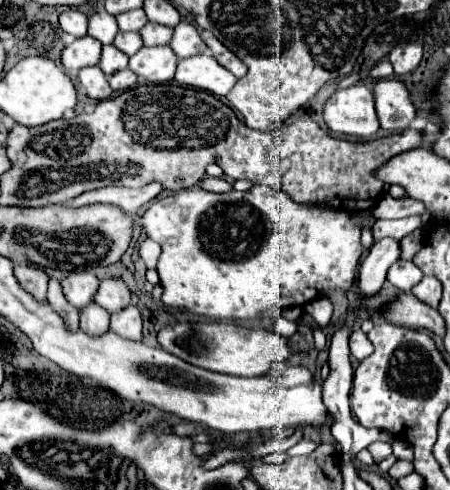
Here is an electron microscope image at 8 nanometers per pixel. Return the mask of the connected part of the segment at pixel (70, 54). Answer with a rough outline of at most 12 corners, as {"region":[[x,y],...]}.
{"region":[[91,35],[75,39],[61,53],[65,67],[97,65],[101,43]]}

